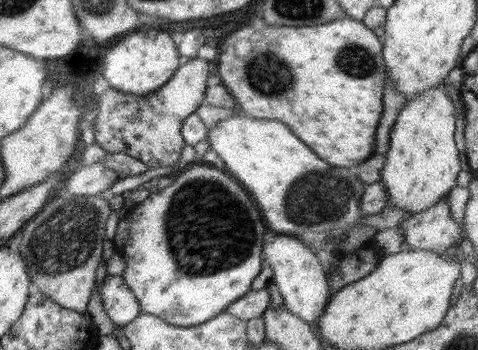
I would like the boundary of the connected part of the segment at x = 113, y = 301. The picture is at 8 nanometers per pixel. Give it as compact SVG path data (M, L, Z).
M109 275L99 286L98 292L105 312L117 325L129 324L142 313L135 295L122 277Z

